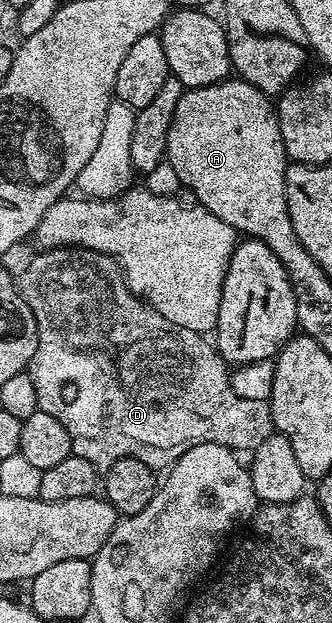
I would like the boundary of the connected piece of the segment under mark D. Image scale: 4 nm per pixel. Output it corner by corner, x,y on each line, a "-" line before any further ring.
61,248
40,252
35,256
37,258
28,266
28,278
21,277
18,282
22,300
26,300
30,312
36,318
38,328
38,348
32,357
30,373
34,380
34,392
38,396
38,408
54,416
54,420
59,420
62,428
70,432
73,454
82,456
82,460
90,460
90,464
94,464
100,472
106,472
123,458
137,458
153,472
160,472
171,467
172,463
177,462
182,456
182,452
186,452
198,442
217,442
230,450
251,452
258,448
258,444
262,444
262,440
266,440
266,436
274,433
269,403
262,400
248,400
235,394
232,391
229,367
216,351
215,345
205,335
166,320
157,310
152,309
145,299
139,298
128,287
124,271
115,258
108,254
99,254
97,250
79,248

